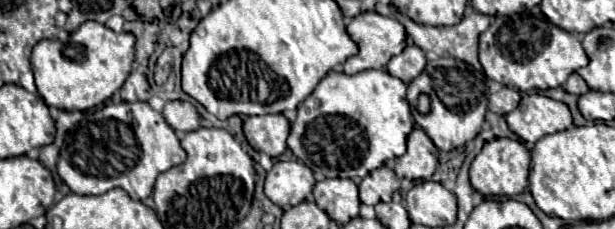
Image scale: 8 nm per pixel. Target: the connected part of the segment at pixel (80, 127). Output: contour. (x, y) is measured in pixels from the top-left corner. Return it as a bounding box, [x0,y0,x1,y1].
[57,101,187,201]

